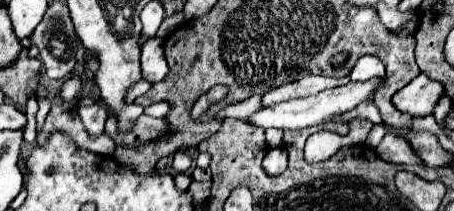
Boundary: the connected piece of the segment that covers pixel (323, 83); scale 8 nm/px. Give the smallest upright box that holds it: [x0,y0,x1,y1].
[262,76,348,106]

